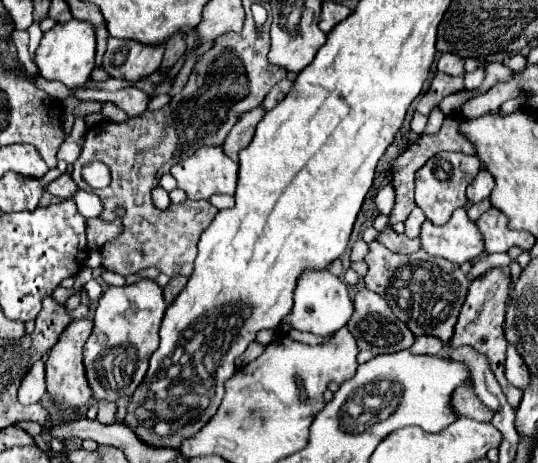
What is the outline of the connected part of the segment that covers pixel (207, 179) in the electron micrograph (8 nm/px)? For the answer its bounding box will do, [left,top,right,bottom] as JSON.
[170,147,238,199]

